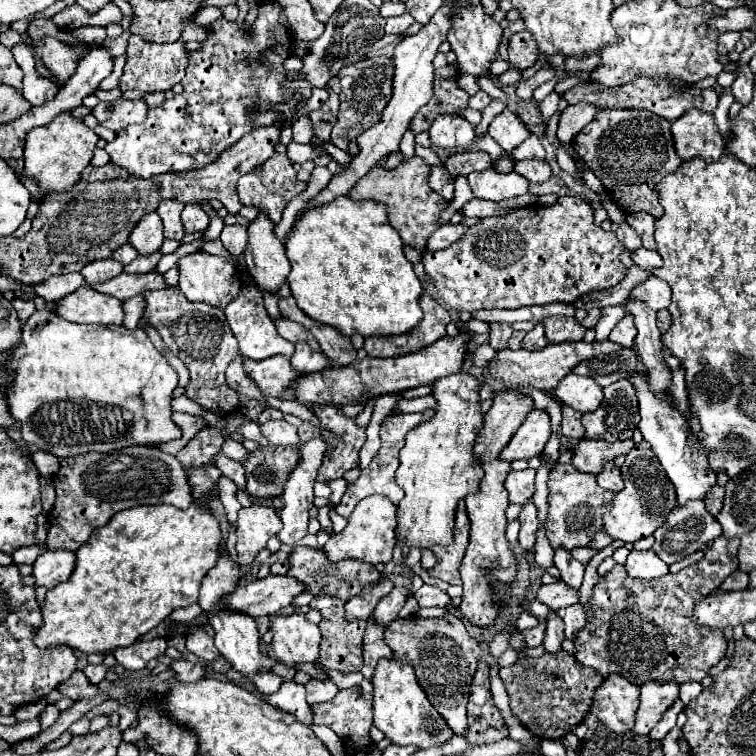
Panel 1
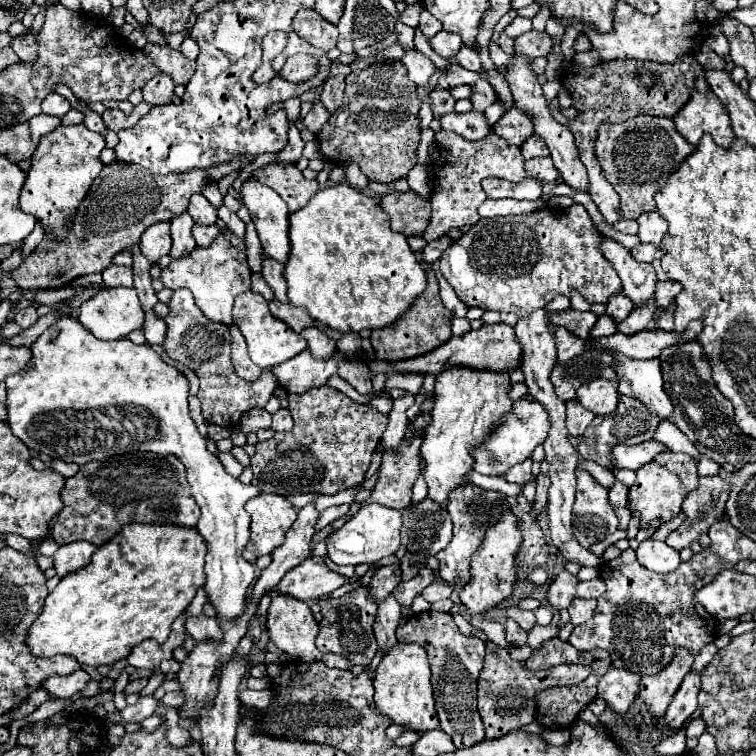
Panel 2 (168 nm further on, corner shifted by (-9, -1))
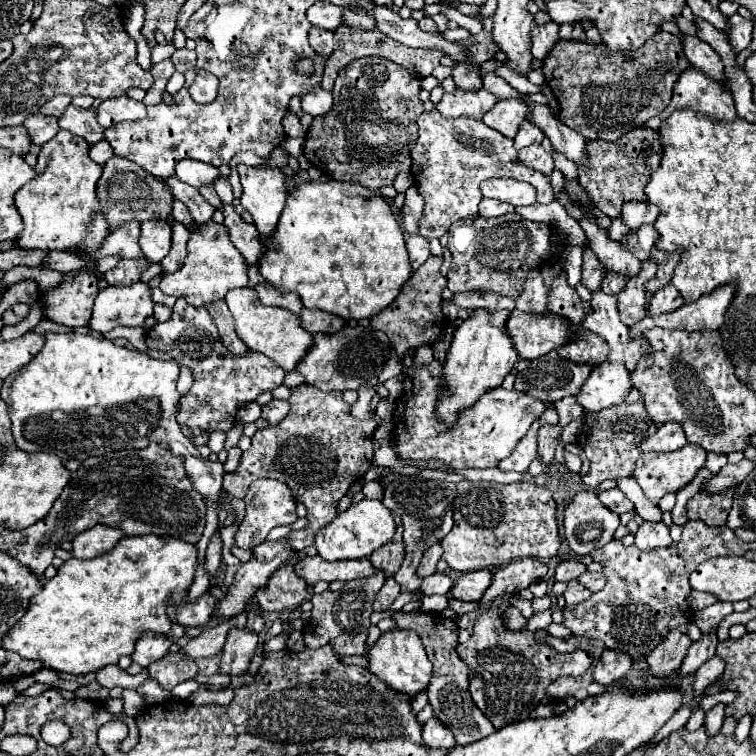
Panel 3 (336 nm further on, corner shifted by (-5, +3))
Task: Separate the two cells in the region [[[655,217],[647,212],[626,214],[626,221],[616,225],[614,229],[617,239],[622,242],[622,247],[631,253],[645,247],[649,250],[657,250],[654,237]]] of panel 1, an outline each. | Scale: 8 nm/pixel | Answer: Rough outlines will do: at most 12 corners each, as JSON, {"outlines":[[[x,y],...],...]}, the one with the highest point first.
{"outlines":[[[647,212],[626,214],[626,222],[642,240],[642,247],[657,250],[655,217]],[[626,221],[614,231],[622,247],[631,253],[642,248],[637,231]]]}

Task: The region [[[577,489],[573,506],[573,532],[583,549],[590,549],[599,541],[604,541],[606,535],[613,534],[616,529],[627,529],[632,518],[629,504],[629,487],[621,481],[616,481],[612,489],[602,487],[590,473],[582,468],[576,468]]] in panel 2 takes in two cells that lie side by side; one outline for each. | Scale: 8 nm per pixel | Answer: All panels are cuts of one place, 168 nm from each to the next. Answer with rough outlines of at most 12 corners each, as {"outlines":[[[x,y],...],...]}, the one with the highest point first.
{"outlines":[[[576,468],[573,532],[590,549],[619,528],[609,490]],[[616,481],[609,489],[609,503],[619,528],[627,529],[632,518],[629,487]]]}

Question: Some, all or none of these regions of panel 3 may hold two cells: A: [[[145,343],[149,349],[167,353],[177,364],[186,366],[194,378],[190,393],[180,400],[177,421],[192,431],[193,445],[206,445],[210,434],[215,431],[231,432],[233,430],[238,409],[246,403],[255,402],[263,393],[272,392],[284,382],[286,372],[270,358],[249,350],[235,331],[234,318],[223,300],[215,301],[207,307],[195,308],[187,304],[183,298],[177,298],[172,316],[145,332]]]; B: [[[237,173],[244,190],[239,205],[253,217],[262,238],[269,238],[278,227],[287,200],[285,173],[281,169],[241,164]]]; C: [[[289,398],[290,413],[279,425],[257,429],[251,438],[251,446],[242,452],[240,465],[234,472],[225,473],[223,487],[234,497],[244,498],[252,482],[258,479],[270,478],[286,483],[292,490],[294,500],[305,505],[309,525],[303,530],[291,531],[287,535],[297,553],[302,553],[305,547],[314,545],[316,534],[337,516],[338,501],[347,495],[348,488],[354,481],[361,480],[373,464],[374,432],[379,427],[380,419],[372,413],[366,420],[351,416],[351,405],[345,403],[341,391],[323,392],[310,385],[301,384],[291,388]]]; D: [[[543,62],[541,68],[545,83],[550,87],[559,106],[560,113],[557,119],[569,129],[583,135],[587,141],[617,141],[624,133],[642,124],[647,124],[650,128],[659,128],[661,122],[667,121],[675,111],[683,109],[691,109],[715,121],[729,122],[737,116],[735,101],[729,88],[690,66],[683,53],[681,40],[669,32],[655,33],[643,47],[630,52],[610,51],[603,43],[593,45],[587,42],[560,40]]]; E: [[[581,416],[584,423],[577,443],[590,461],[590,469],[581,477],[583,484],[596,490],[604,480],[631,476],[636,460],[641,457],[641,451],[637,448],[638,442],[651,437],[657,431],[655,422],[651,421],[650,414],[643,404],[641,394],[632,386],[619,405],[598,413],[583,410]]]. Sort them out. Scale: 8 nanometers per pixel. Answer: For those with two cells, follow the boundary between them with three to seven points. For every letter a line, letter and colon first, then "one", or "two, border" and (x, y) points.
A: two, border (205, 307), (213, 319), (223, 346), (237, 356), (244, 355), (249, 351)
B: one
C: one
D: two, border (691, 66), (686, 68), (673, 84), (669, 103), (652, 116), (647, 123)
E: one

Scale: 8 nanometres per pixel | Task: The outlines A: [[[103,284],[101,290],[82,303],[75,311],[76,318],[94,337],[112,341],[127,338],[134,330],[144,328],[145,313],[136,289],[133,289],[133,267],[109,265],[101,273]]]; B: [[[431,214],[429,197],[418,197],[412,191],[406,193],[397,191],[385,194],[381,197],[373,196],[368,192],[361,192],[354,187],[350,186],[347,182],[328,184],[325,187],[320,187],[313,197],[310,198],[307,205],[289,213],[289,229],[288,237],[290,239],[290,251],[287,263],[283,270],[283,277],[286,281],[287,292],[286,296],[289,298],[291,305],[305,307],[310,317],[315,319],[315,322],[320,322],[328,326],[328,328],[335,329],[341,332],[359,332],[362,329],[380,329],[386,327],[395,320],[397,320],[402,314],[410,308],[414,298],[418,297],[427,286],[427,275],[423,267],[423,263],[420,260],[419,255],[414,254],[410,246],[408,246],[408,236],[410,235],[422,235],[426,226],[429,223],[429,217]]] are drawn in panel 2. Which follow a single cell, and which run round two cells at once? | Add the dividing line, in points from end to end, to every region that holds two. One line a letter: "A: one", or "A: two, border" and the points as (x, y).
A: two, border (102, 287), (126, 286), (132, 288)
B: two, border (380, 197), (379, 206), (388, 216), (390, 227), (394, 231), (402, 232), (407, 237)

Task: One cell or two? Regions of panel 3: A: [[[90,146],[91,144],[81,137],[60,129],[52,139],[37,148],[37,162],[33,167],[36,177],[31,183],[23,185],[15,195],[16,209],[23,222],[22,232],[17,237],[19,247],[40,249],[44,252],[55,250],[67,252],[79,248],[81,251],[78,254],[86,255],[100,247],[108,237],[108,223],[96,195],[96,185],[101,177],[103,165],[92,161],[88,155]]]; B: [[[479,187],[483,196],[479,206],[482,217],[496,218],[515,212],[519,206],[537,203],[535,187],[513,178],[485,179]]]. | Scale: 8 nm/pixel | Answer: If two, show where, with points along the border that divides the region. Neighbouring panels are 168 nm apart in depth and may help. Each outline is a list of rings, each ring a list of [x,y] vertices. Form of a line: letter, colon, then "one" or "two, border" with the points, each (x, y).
A: one
B: two, border (483, 198), (490, 197), (503, 200), (510, 202), (516, 207)

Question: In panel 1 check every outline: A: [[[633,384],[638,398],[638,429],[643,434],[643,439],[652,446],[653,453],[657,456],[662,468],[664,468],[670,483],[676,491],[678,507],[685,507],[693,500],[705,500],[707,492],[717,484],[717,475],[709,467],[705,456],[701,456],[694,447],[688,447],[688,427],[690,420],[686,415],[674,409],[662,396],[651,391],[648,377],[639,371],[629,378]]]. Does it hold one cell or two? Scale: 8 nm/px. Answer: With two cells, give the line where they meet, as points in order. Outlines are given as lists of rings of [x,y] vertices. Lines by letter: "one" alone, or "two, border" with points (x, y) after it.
A: one

